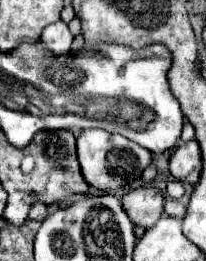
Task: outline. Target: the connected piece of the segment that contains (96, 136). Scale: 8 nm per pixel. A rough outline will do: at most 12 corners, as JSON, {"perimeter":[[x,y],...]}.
{"perimeter":[[83,130],[87,184],[113,192],[135,182],[151,152],[105,130]]}

